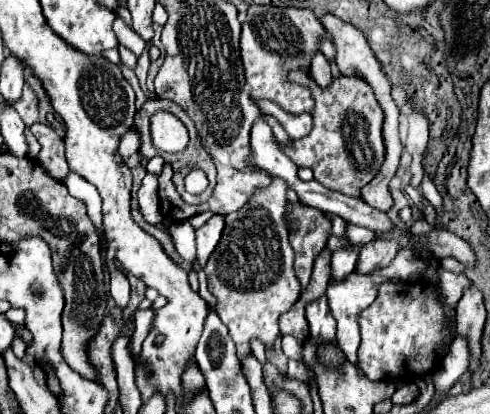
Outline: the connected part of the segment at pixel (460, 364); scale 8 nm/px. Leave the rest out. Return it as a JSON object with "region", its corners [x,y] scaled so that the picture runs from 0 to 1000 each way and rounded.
{"region":[[[931,809],[927,824],[922,824],[922,833],[918,833],[918,853],[902,867],[898,891],[882,906],[894,949],[910,954],[914,940],[939,915],[939,906],[951,901],[955,867],[959,867],[955,829],[947,829],[943,809]]]}

